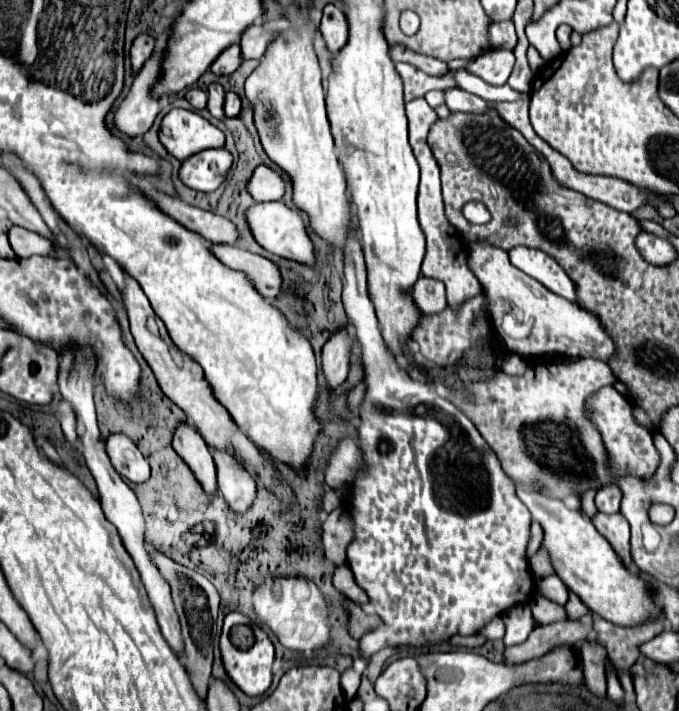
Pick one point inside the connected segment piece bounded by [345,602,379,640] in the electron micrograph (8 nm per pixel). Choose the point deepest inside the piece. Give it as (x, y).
(359, 621)

